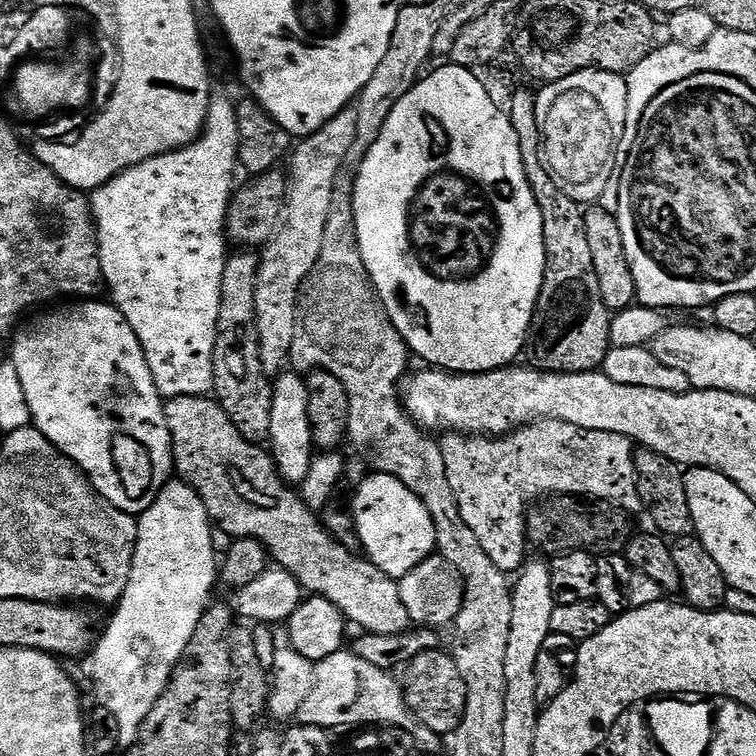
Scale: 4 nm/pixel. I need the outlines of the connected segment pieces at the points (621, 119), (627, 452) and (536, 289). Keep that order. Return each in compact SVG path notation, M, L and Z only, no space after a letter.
M587 68L561 80L545 83L541 88L544 89L535 93L536 117L548 171L556 179L556 184L562 190L562 194L566 194L581 206L591 205L599 201L602 190L606 190L606 182L610 182L610 178L618 172L616 155L618 146L626 136L627 79L619 72L604 72L601 68Z
M535 420L532 424L525 424L524 427L502 436L485 438L467 434L448 434L443 438L445 440L439 441L442 458L446 462L446 474L450 482L450 490L454 490L454 498L458 502L458 510L462 514L462 519L466 522L466 526L470 526L470 530L474 530L474 534L478 534L478 542L482 542L482 550L486 550L486 554L490 554L490 562L494 562L494 566L498 566L498 570L502 570L505 574L516 574L524 567L526 561L526 555L524 555L524 548L526 549L526 509L533 502L539 501L549 494L595 498L600 502L614 502L615 507L629 514L641 511L642 505L636 485L636 467L634 466L636 452L634 451L634 442L629 436L610 434L602 430L582 430L565 420Z
M445 63L445 68L440 68L437 72L432 72L417 80L416 85L404 95L402 102L398 102L398 106L394 106L394 110L390 114L390 118L386 118L386 122L382 126L382 130L378 134L378 138L368 148L368 153L364 155L363 160L359 161L358 168L360 173L355 173L354 187L352 190L352 222L356 225L355 247L360 249L360 260L366 266L368 276L372 280L372 284L376 287L376 292L380 296L380 301L386 306L386 314L390 318L390 322L394 322L394 326L398 330L398 334L402 334L402 338L408 343L409 353L421 356L425 360L425 365L435 366L440 370L447 370L453 374L475 374L477 372L494 372L498 368L507 368L513 363L512 360L516 355L525 351L528 342L528 331L532 325L532 316L536 313L536 303L538 302L538 294L542 290L542 282L544 281L544 271L546 270L546 242L544 241L544 215L538 206L538 202L534 198L534 190L530 190L530 182L526 178L526 170L522 166L522 150L518 146L518 134L514 134L514 126L510 122L507 111L503 107L496 105L494 97L488 93L488 88L479 80L477 73L471 68L460 68L456 64Z

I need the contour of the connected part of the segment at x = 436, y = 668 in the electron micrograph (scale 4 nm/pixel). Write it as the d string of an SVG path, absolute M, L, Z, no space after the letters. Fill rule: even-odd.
M440 651L423 652L414 657L406 665L405 672L408 673L402 676L402 689L408 711L416 717L417 722L430 730L434 730L434 734L438 734L442 738L448 738L456 733L458 726L464 721L464 715L466 714L466 682L462 682L462 673L458 671L456 659L447 651Z

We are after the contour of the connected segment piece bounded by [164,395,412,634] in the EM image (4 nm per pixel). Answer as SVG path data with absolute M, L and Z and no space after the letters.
M184 396L174 397L164 400L164 413L166 414L166 426L170 430L170 442L172 443L172 459L174 461L174 472L179 479L185 484L189 484L198 494L198 498L202 498L202 506L206 506L208 517L211 518L213 525L221 528L235 539L254 538L258 542L262 542L262 546L268 552L269 557L279 567L285 568L287 572L294 577L305 593L321 596L326 598L326 602L334 602L334 606L338 606L338 610L344 616L345 621L349 625L357 624L360 630L369 632L370 634L402 634L409 631L412 619L410 614L406 614L406 606L402 606L402 598L400 597L400 585L392 577L382 574L382 570L378 570L378 566L374 566L363 555L346 550L346 546L342 546L335 540L327 530L324 529L321 517L317 515L313 509L304 503L303 496L295 487L289 486L286 481L280 477L280 471L276 468L276 462L272 459L267 451L264 452L259 443L242 438L242 434L238 434L238 426L234 426L234 422L230 422L230 418L226 414L226 410L222 410L222 406L216 403L215 399L205 396Z

